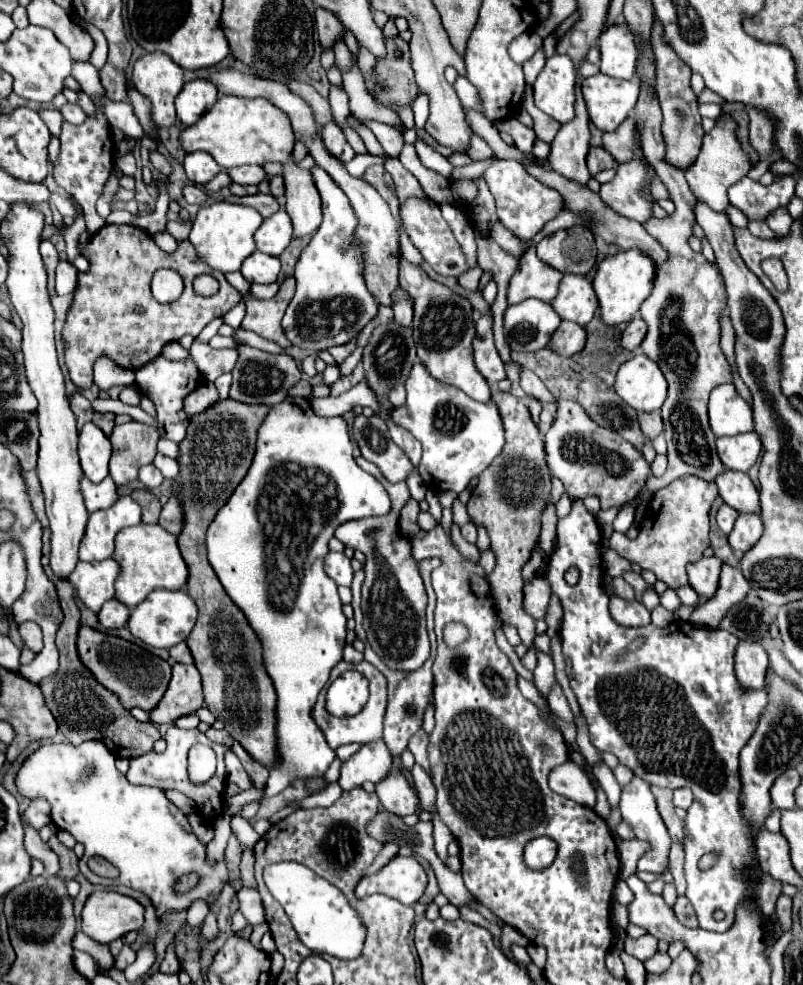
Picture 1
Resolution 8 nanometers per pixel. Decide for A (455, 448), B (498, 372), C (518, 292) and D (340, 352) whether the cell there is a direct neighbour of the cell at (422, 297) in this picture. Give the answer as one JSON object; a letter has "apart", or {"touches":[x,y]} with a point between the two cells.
{"A":{"touches":[450,383]},"B":{"touches":[473,355]},"C":"apart","D":"apart"}

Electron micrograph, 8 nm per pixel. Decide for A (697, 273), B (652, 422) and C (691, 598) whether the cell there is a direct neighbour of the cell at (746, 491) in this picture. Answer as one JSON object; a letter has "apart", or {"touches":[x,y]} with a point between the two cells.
{"A":{"touches":[719,475]},"B":"apart","C":"apart"}

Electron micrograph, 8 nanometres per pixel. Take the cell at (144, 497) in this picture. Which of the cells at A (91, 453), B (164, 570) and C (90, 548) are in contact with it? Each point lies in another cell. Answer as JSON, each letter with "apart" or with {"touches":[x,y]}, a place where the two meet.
{"A":"apart","B":{"touches":[149,523]},"C":{"touches":[139,507]}}

